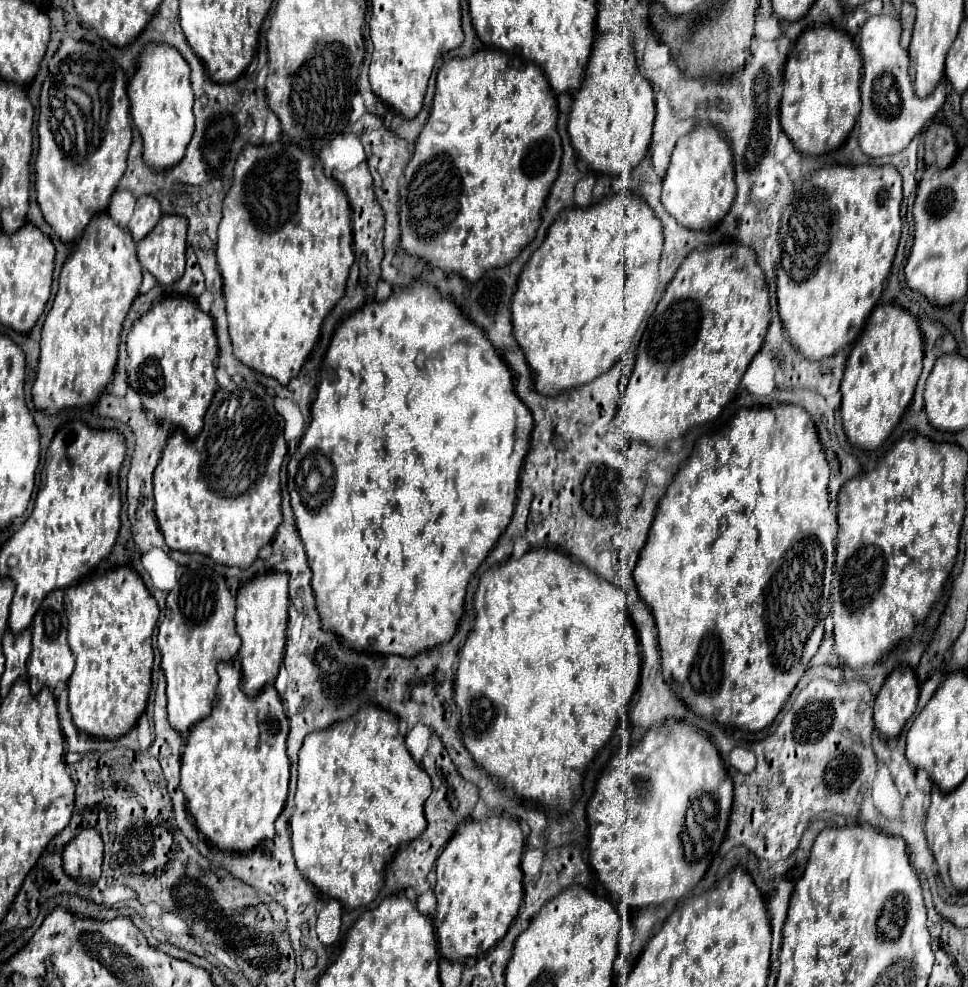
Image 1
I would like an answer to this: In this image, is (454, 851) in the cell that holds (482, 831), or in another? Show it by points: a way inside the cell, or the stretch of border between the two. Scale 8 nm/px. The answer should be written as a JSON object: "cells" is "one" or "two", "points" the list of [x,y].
{"cells":"one","points":[[464,837]]}

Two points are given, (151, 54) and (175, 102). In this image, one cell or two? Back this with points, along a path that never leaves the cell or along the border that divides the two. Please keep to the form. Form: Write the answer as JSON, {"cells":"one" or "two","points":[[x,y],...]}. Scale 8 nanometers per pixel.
{"cells":"one","points":[[160,83]]}

